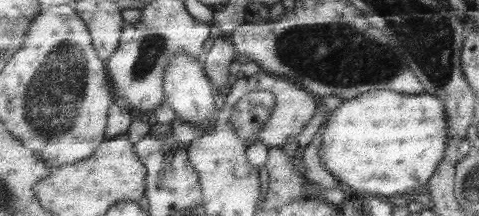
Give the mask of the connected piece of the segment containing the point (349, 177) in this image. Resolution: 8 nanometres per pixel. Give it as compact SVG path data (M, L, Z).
M382 88L371 90L354 99L340 102L336 110L327 114L328 122L322 137L320 160L354 198L364 193L377 197L413 194L427 184L445 157L449 134L442 102L426 92L420 95L398 93Z

